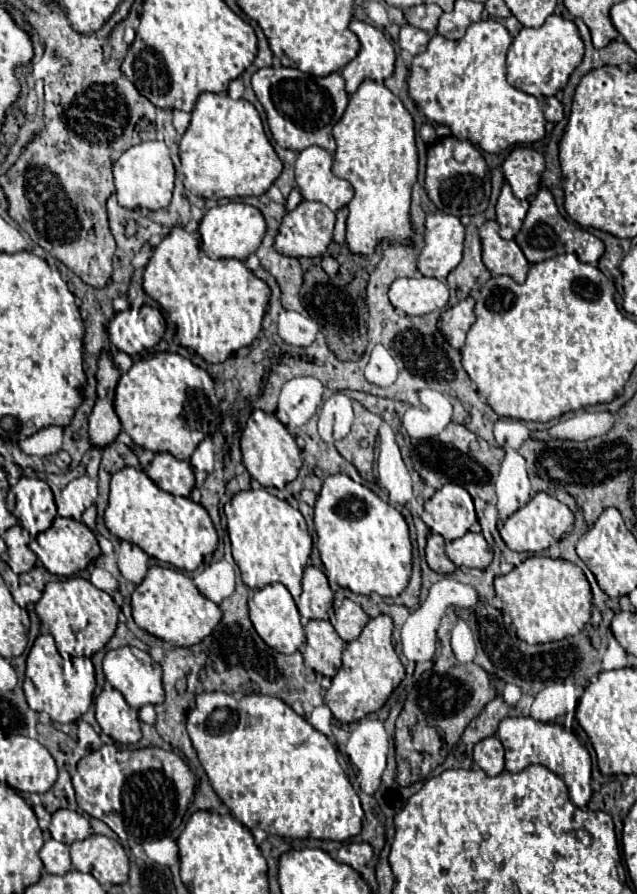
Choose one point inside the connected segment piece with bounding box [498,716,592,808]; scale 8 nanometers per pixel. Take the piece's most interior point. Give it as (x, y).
(526, 741)

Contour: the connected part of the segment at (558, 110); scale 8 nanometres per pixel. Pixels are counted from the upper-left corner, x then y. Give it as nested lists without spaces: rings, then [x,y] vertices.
[[[554,96],[546,100],[546,104],[544,104],[544,116],[546,116],[548,122],[560,122],[562,120],[562,116],[564,116],[562,104]]]

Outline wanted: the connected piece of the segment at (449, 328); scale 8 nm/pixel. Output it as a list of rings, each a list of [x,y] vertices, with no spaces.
[[[466,298],[462,302],[458,302],[454,308],[446,310],[442,316],[440,316],[440,330],[442,334],[446,336],[446,340],[454,346],[454,348],[462,348],[464,344],[464,338],[466,338],[466,332],[468,328],[474,324],[476,316],[474,316],[474,298]]]

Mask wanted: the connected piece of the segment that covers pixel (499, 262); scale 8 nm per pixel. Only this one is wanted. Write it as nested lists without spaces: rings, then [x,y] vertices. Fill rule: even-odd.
[[[494,220],[484,222],[478,230],[482,242],[482,260],[486,268],[494,274],[506,274],[516,282],[524,282],[528,274],[528,260],[524,258],[520,246],[514,240],[504,240],[498,234],[498,224]]]

